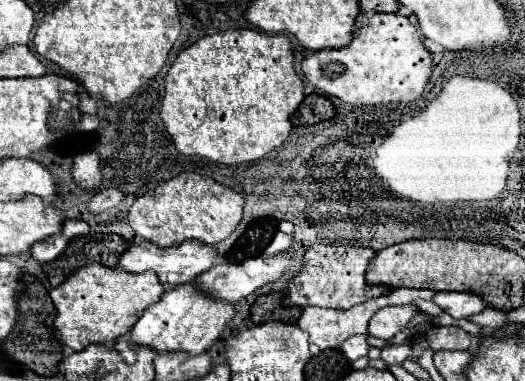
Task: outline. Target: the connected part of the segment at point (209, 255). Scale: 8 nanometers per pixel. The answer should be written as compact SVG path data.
M186 240L180 246L172 246L172 248L160 248L158 244L148 242L142 246L130 246L130 250L126 250L120 258L120 268L128 270L128 272L154 270L158 274L160 282L170 290L170 288L196 280L200 274L204 274L206 270L210 270L214 266L216 258L218 258L218 252L214 246L206 246L206 244L194 242L194 240Z

